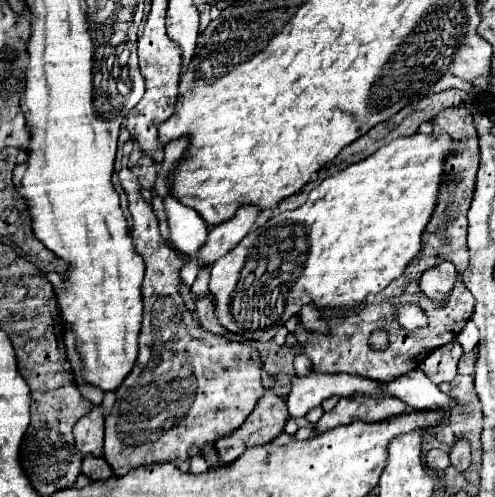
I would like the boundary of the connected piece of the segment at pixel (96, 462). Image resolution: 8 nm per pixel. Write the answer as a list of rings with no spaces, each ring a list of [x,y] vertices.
[[[86,457],[86,459],[82,461],[82,473],[84,473],[88,479],[92,479],[92,481],[106,481],[106,479],[112,477],[110,465],[108,465],[102,457],[100,457],[100,459],[96,459],[96,457]]]

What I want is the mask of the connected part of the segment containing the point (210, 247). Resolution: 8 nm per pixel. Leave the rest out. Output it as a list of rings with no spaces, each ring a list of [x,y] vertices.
[[[244,205],[242,209],[238,209],[236,217],[232,217],[230,221],[216,225],[210,229],[206,243],[200,247],[198,251],[198,265],[200,267],[210,267],[214,261],[218,261],[224,253],[232,251],[254,227],[258,215],[262,211],[258,207],[252,205]]]

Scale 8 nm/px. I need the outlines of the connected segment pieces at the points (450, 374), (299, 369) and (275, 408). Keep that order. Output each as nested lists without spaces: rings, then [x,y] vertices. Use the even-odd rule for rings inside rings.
[[[452,341],[450,345],[444,345],[442,349],[436,349],[434,353],[430,353],[426,357],[426,361],[422,361],[420,369],[436,383],[452,383],[452,379],[456,377],[456,365],[458,359],[462,357],[462,347]]]
[[[304,353],[296,355],[296,359],[294,359],[294,367],[296,367],[296,373],[298,373],[300,377],[312,373],[312,363],[310,363],[310,359],[308,359]]]
[[[266,389],[264,397],[254,407],[252,415],[230,435],[214,441],[224,465],[236,461],[246,449],[260,447],[276,439],[284,431],[284,423],[288,421],[286,401],[278,397],[272,389]]]

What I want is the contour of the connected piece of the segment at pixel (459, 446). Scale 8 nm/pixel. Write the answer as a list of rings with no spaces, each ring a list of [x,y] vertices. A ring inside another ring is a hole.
[[[460,439],[460,441],[452,447],[452,451],[450,451],[450,461],[452,461],[452,465],[454,465],[458,471],[466,471],[466,469],[470,467],[470,445],[468,445],[468,441]]]

